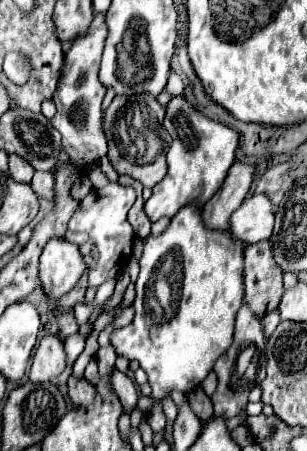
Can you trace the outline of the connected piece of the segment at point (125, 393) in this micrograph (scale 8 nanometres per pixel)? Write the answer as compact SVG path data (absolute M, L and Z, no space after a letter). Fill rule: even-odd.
M113 371L113 387L115 391L119 393L119 399L121 399L121 405L123 405L123 411L125 413L131 413L137 409L137 401L139 401L139 395L135 391L135 385L133 381L125 375L125 373L119 373L119 371Z

